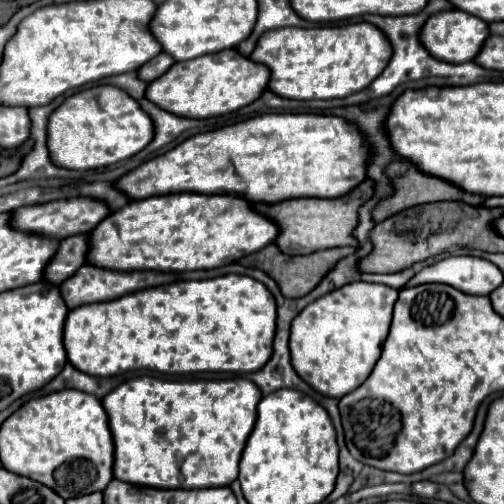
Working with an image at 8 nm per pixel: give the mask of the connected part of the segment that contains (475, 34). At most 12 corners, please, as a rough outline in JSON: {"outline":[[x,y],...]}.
{"outline":[[460,10],[430,16],[420,40],[444,62],[474,60],[488,22]]}

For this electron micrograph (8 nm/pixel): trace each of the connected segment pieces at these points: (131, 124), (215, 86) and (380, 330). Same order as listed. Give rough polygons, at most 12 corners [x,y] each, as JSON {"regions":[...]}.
{"regions":[[[100,84],[48,122],[56,166],[94,170],[138,154],[152,118]],[[232,48],[174,64],[146,98],[184,118],[252,104],[270,70]],[[352,282],[292,322],[290,356],[342,398],[380,358],[398,290]]]}

